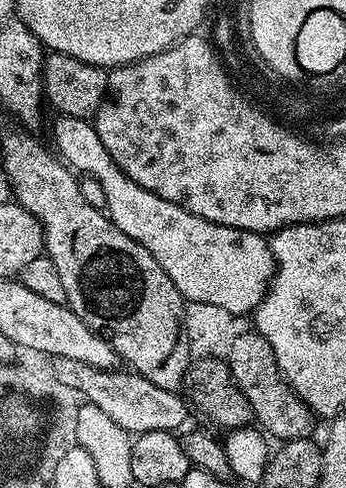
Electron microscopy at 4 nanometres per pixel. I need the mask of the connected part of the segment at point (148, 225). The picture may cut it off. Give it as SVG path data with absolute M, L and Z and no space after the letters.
M60 115L55 120L51 136L56 153L70 169L101 183L106 214L124 235L151 252L186 301L217 306L232 316L256 311L277 269L272 245L262 235L203 220L148 192L114 164L88 119Z

